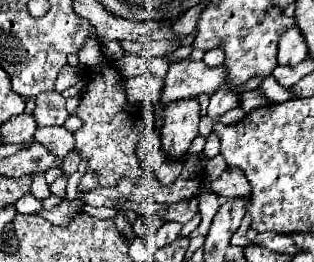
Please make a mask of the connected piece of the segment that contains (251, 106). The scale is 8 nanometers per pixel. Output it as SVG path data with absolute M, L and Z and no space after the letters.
M233 88L233 90L241 96L241 108L243 108L247 114L253 112L255 108L259 108L259 106L265 106L265 104L269 102L259 88L255 88L255 90L239 90L239 88Z

